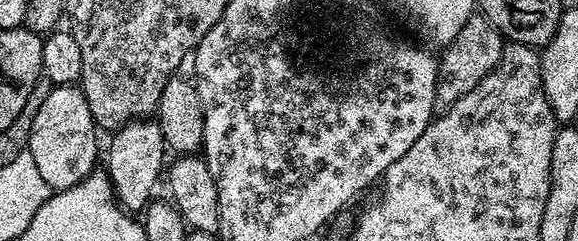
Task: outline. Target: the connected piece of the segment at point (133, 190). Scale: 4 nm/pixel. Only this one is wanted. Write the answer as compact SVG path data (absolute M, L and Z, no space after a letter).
M139 118L117 129L110 140L110 149L104 152L104 171L110 178L114 194L119 204L131 213L138 214L151 203L155 195L154 183L159 183L164 172L162 159L168 156L166 140L160 134L157 119Z

